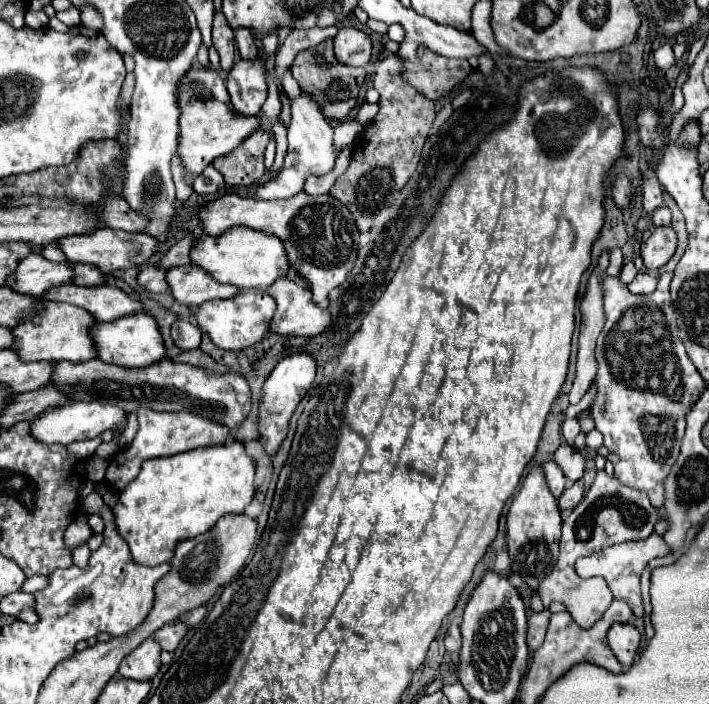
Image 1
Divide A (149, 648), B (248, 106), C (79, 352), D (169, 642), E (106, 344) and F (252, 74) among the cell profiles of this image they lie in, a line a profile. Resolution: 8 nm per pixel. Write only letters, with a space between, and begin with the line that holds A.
A
B F
C
D
E

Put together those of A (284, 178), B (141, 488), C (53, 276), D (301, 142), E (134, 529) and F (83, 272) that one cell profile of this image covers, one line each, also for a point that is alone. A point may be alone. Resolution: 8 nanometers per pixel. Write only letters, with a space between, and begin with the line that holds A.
A D
B E
C
F

